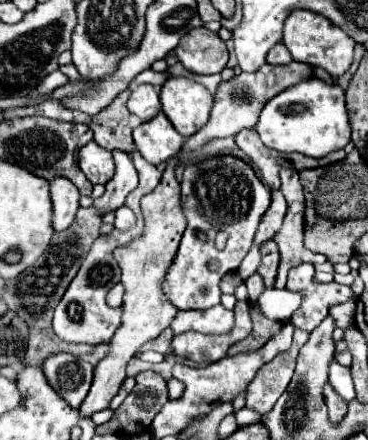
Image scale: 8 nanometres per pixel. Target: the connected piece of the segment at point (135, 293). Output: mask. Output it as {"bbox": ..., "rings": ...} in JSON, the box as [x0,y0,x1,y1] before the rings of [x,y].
{"bbox":[79,158,187,416],"rings":[[[171,158],[167,162],[167,168],[161,176],[161,182],[153,192],[143,196],[141,210],[145,216],[145,230],[143,236],[131,242],[129,246],[115,250],[115,260],[121,266],[121,282],[125,286],[123,296],[123,322],[121,328],[111,338],[111,352],[95,366],[93,384],[85,398],[85,402],[79,406],[81,416],[91,416],[99,410],[109,408],[109,402],[121,388],[121,382],[125,380],[125,366],[127,362],[137,354],[137,350],[147,342],[157,338],[177,316],[177,308],[169,304],[169,300],[161,292],[163,274],[169,268],[175,252],[177,252],[177,238],[183,236],[183,230],[187,226],[187,220],[181,210],[181,186],[175,178],[175,166],[179,164],[179,158]]]}

